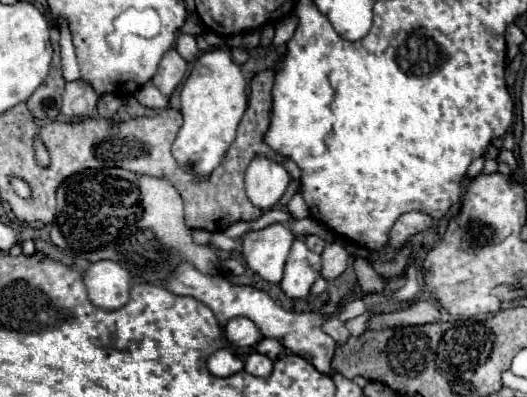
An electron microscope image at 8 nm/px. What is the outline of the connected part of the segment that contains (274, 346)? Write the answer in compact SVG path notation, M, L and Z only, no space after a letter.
M262 338L258 344L256 344L256 352L268 356L270 360L276 360L278 354L282 350L282 344L278 340L272 340L272 338Z

